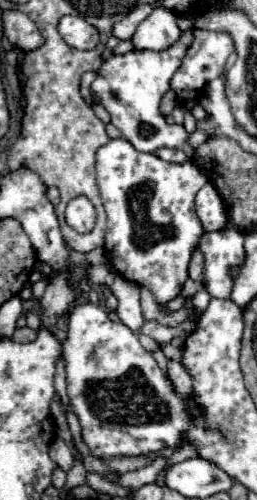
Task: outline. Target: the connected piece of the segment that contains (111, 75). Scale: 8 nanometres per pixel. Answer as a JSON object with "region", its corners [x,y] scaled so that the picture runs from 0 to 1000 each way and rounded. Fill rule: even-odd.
{"region":[[[720,60],[720,64],[704,64],[704,72],[696,72],[696,80],[681,88],[665,88],[658,96],[642,96],[626,104],[603,104],[603,100],[518,100],[518,104],[494,104],[479,112],[432,112],[424,120],[401,124],[401,132],[377,144],[370,164],[354,168],[362,192],[432,228],[440,252],[455,252],[471,260],[479,276],[494,284],[510,284],[518,296],[541,300],[541,304],[603,304],[611,296],[689,296],[689,300],[712,300],[735,316],[759,316],[759,296],[743,296],[728,288],[735,264],[704,248],[650,248],[634,228],[626,228],[626,220],[619,220],[619,188],[642,188],[658,180],[658,164],[665,164],[681,140],[704,132],[704,120],[720,112],[720,104],[735,100],[743,84],[751,84],[751,60]]]}

